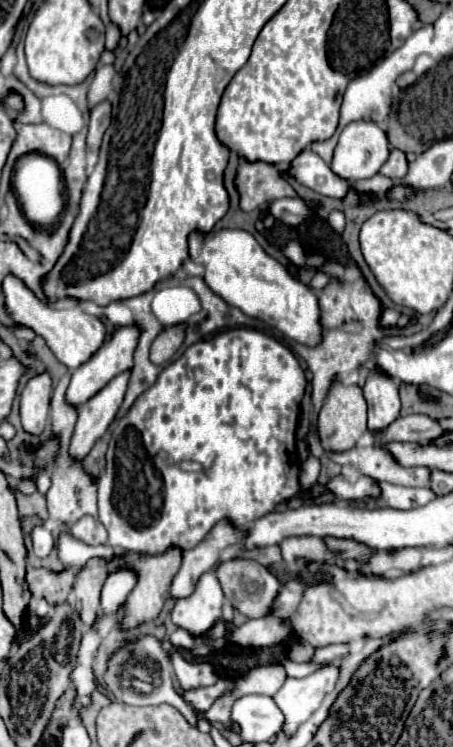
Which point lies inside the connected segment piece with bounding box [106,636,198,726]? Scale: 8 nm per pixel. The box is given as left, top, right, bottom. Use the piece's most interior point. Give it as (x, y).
(139, 674)

